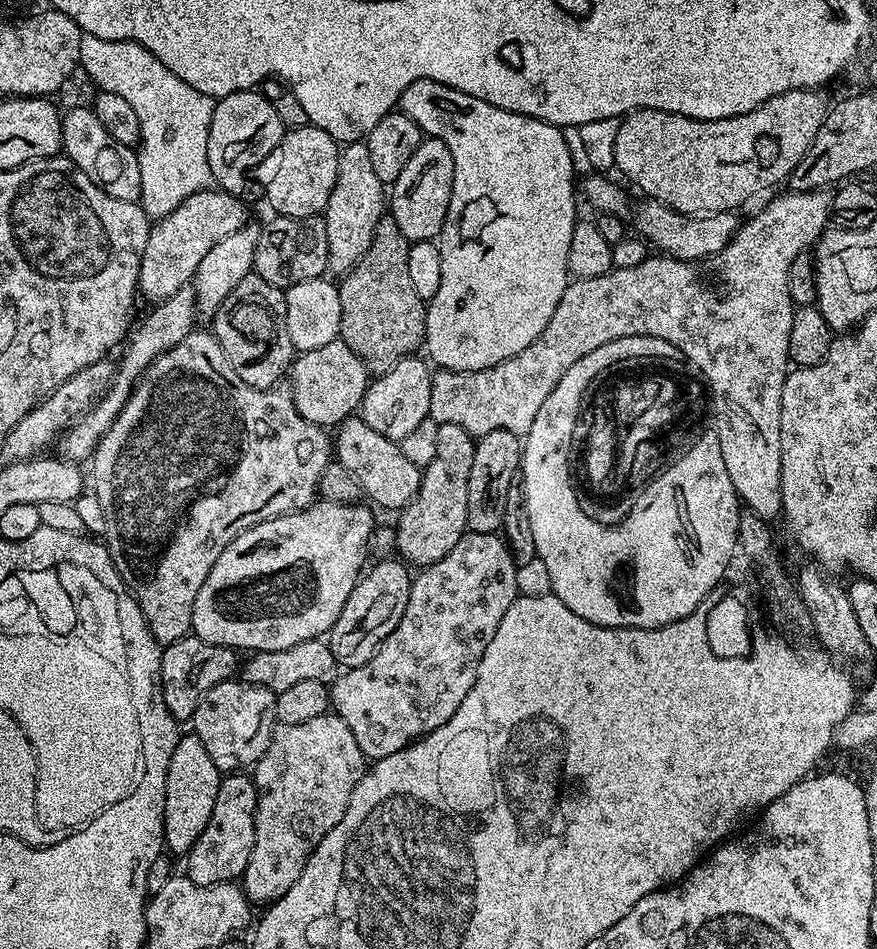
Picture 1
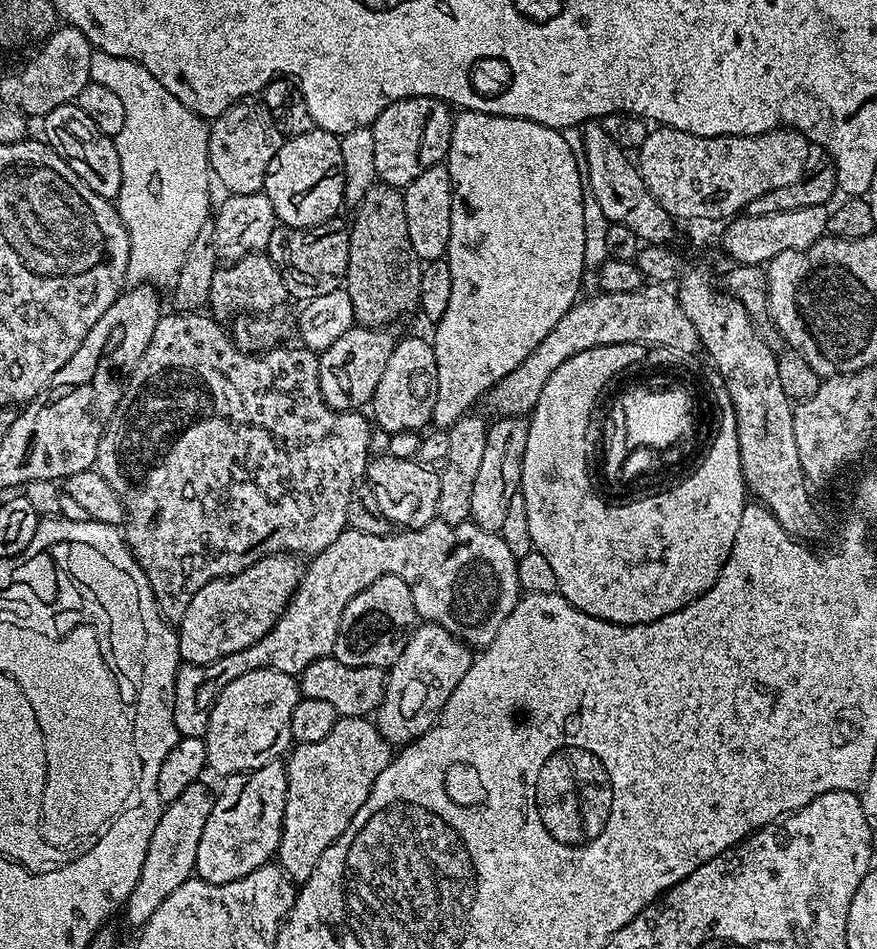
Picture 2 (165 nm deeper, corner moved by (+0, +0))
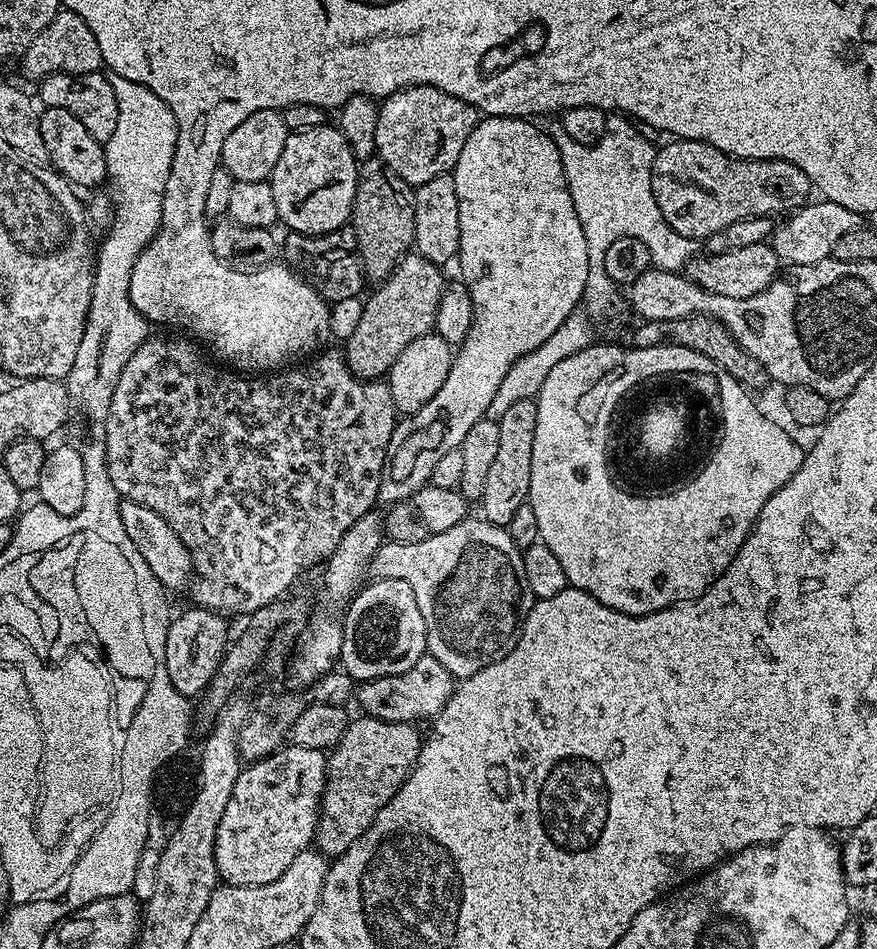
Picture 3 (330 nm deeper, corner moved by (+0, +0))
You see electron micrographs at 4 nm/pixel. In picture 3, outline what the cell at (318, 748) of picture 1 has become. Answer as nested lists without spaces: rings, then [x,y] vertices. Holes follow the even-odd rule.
[[[361,715],[359,719],[353,719],[349,723],[346,734],[342,734],[336,747],[327,753],[328,777],[324,783],[324,796],[320,799],[321,818],[316,827],[314,844],[328,858],[341,856],[372,825],[378,810],[382,810],[382,806],[386,806],[386,802],[394,798],[420,753],[422,736],[415,732],[412,724],[375,720],[372,716],[365,715]]]

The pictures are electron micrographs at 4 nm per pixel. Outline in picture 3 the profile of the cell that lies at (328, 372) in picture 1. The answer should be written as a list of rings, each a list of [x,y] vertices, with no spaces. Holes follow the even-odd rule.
[[[409,254],[398,262],[398,266],[384,280],[375,285],[372,297],[364,300],[362,319],[358,321],[358,327],[354,334],[343,345],[342,355],[348,363],[348,368],[359,376],[361,380],[380,380],[387,377],[388,372],[394,366],[398,354],[414,342],[414,338],[422,338],[427,332],[433,331],[436,327],[436,315],[438,314],[438,302],[442,296],[442,290],[446,283],[441,265],[430,262],[425,256]]]

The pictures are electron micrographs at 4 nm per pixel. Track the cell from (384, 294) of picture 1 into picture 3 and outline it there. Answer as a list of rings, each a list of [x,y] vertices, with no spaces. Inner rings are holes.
[[[379,158],[363,161],[356,173],[356,197],[352,203],[350,226],[360,249],[360,264],[368,282],[384,280],[398,266],[402,257],[409,255],[414,234],[414,202],[416,190],[407,184],[386,162]]]

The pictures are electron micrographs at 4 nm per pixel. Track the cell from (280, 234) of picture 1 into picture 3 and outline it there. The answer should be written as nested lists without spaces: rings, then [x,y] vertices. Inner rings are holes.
[[[345,226],[327,232],[321,236],[307,236],[301,232],[289,231],[288,237],[282,240],[282,256],[286,261],[287,267],[295,270],[299,275],[304,277],[304,281],[312,287],[326,301],[332,304],[342,302],[342,298],[354,298],[363,293],[366,287],[364,278],[364,267],[360,264],[360,249],[356,247],[356,235],[351,226]]]

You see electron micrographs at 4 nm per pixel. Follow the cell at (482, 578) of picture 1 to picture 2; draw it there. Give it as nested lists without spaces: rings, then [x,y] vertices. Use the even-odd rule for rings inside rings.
[[[431,622],[419,625],[409,636],[402,654],[387,669],[384,697],[374,713],[377,730],[393,746],[403,746],[426,734],[440,718],[450,694],[466,678],[474,652],[450,630]]]

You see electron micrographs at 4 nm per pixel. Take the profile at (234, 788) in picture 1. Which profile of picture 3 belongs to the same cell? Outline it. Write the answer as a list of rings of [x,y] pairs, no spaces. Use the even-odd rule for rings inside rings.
[[[289,743],[281,746],[276,751],[265,756],[264,759],[249,763],[241,767],[238,774],[238,782],[234,782],[234,794],[230,794],[230,803],[226,805],[226,810],[222,814],[222,822],[218,822],[218,834],[214,842],[214,862],[216,863],[216,875],[225,885],[237,888],[238,886],[262,886],[266,882],[274,882],[274,878],[279,878],[286,871],[286,866],[298,858],[298,854],[309,851],[310,845],[316,838],[316,827],[320,821],[320,799],[324,796],[324,783],[328,777],[328,758],[325,753],[318,750],[310,750],[306,746],[298,746]]]

